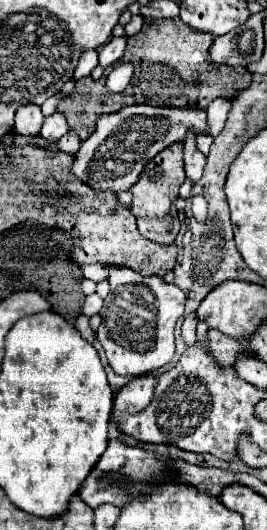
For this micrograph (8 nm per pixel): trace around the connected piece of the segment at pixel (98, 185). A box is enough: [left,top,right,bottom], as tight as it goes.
[73,104,209,192]

